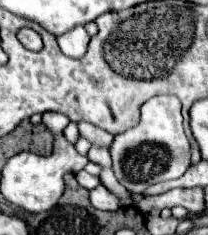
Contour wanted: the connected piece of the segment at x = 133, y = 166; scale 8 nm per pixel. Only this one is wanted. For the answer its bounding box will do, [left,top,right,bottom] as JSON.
[110,96,190,192]

